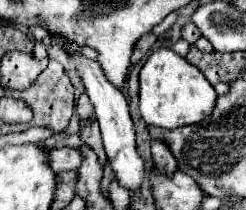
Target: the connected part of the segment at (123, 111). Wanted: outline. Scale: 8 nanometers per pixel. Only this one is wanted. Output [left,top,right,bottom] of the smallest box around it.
[72,57,144,193]

